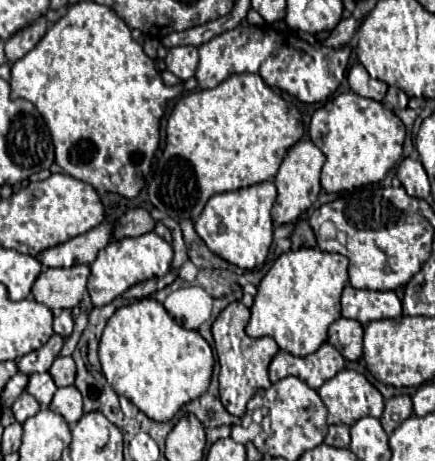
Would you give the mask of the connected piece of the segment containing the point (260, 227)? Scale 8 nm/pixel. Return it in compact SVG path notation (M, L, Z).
M263 181L237 191L217 193L207 201L203 213L195 221L195 231L215 255L241 269L251 271L263 265L269 253L269 245L273 239L273 219L271 219L273 203L275 203L273 181Z

